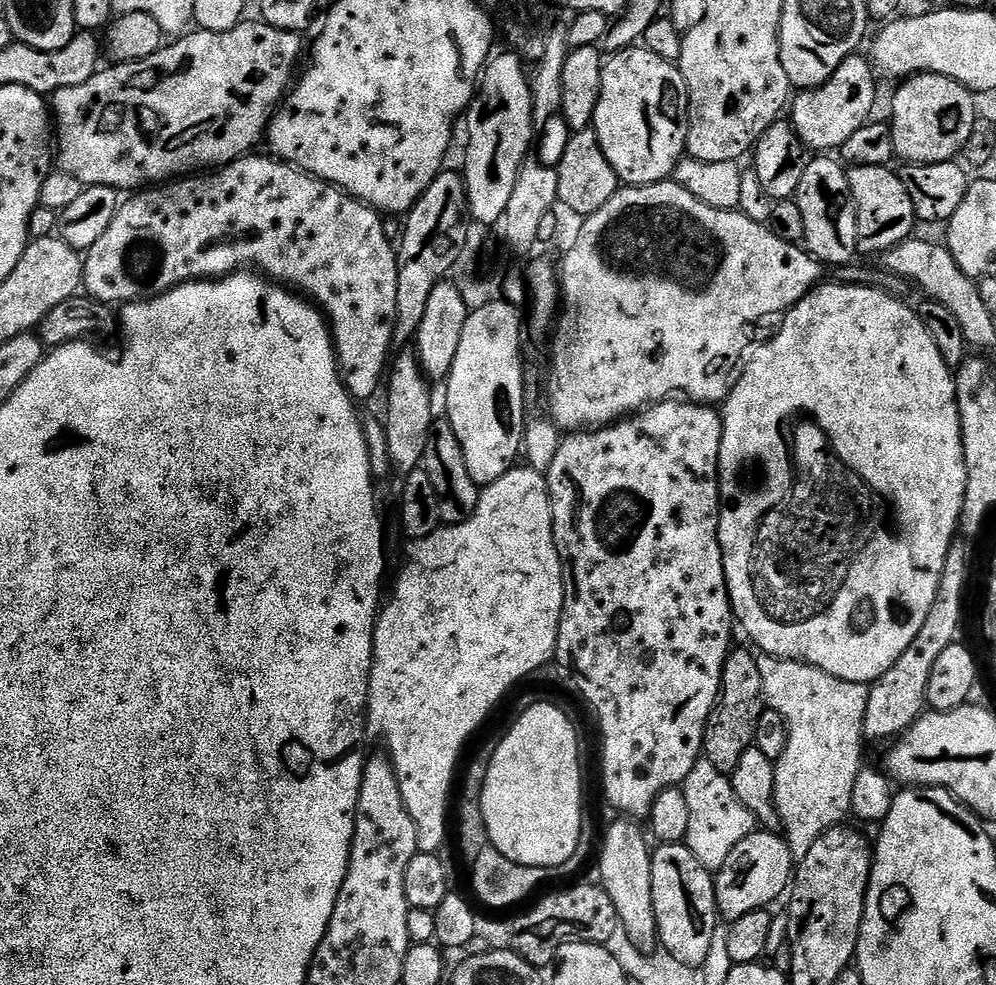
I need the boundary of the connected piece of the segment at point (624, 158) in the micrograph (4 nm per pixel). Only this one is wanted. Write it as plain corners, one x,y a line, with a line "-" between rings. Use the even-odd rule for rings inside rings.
643,46
611,53
604,62
602,90
594,110
592,128
602,146
602,154
610,158
610,166
614,166
625,185
658,184
669,179
678,162
685,159
688,147
688,87
679,67
666,58
658,58
658,54

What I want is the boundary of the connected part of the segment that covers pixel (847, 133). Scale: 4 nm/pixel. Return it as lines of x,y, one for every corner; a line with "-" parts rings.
853,54
834,70
834,74
821,88
800,90
790,104
790,123
802,138
805,148
816,154
839,150
846,138
854,135
863,124
869,123
871,106
874,105
878,73
867,55

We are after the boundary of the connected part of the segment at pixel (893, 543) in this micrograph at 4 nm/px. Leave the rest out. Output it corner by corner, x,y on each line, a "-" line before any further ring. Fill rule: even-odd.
824,282
813,288
809,296
802,298
792,309
784,313
774,335
768,338
773,340
765,339
747,357
739,382
732,387
728,399
723,401
724,433
720,447
718,538
735,623
739,627
740,624
744,627
745,634
753,640
751,643
763,655
796,660
810,667
817,667
826,674
832,674
834,678
871,686
898,662
902,654
905,654
906,648
917,637
927,614
930,613
930,606
934,605
940,575
943,574
944,560
958,532
968,475
960,411
956,401
954,372
946,366
934,338
930,338
930,330
926,330
926,326
920,321
919,311
915,307
911,308
910,305
903,304
899,295
885,292
883,288
869,288
866,284
828,283
-
820,424
824,424
828,430
824,434
830,434
832,430
834,444
840,450
840,454
848,460
850,472
842,472
842,476
840,474
834,476
836,480
832,482
828,480
816,482
810,478
810,482
804,484
806,476
802,476
802,468
794,468
792,474
792,468
788,464
788,452
794,446
790,442
794,434
796,432
800,434
802,430
804,434
810,434
806,438
812,438
812,434
820,434
820,430
816,430
820,428
-
908,519
924,520
924,524
908,524
-
912,544
918,546
918,555
903,560
902,554
905,550
910,550
-
904,572
913,572
912,581
908,584
908,593
900,592
904,588

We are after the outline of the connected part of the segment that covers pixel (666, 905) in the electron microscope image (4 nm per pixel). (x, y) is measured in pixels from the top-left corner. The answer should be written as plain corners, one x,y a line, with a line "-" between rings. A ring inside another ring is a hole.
687,843
660,844
652,853
650,886
659,947
687,966
702,968
718,925
713,873
702,866

